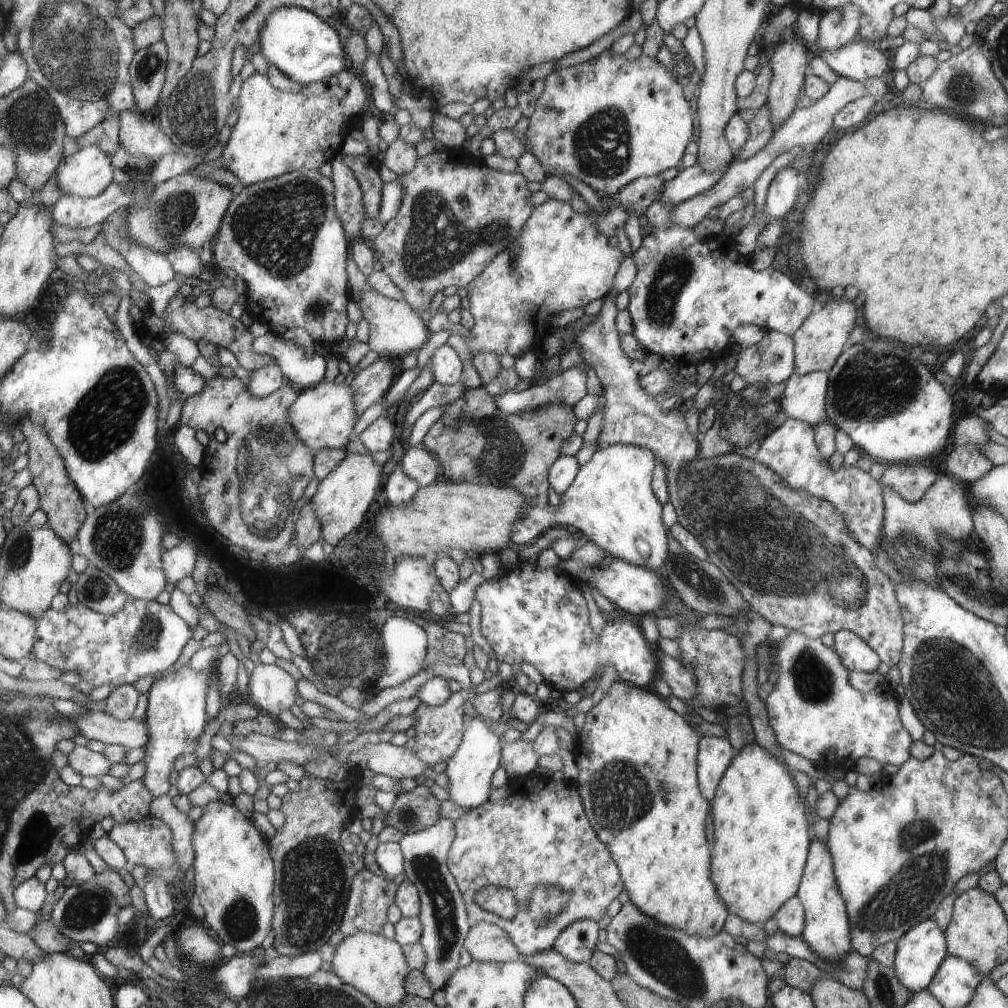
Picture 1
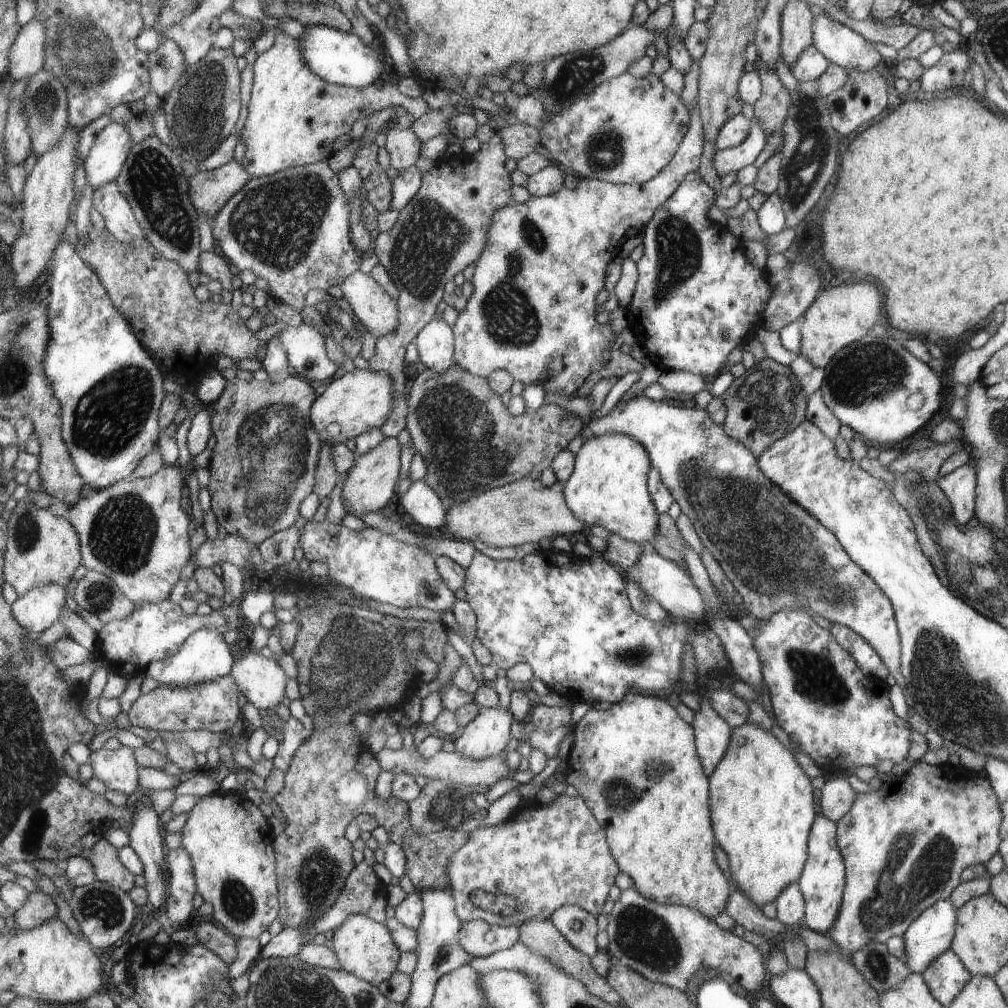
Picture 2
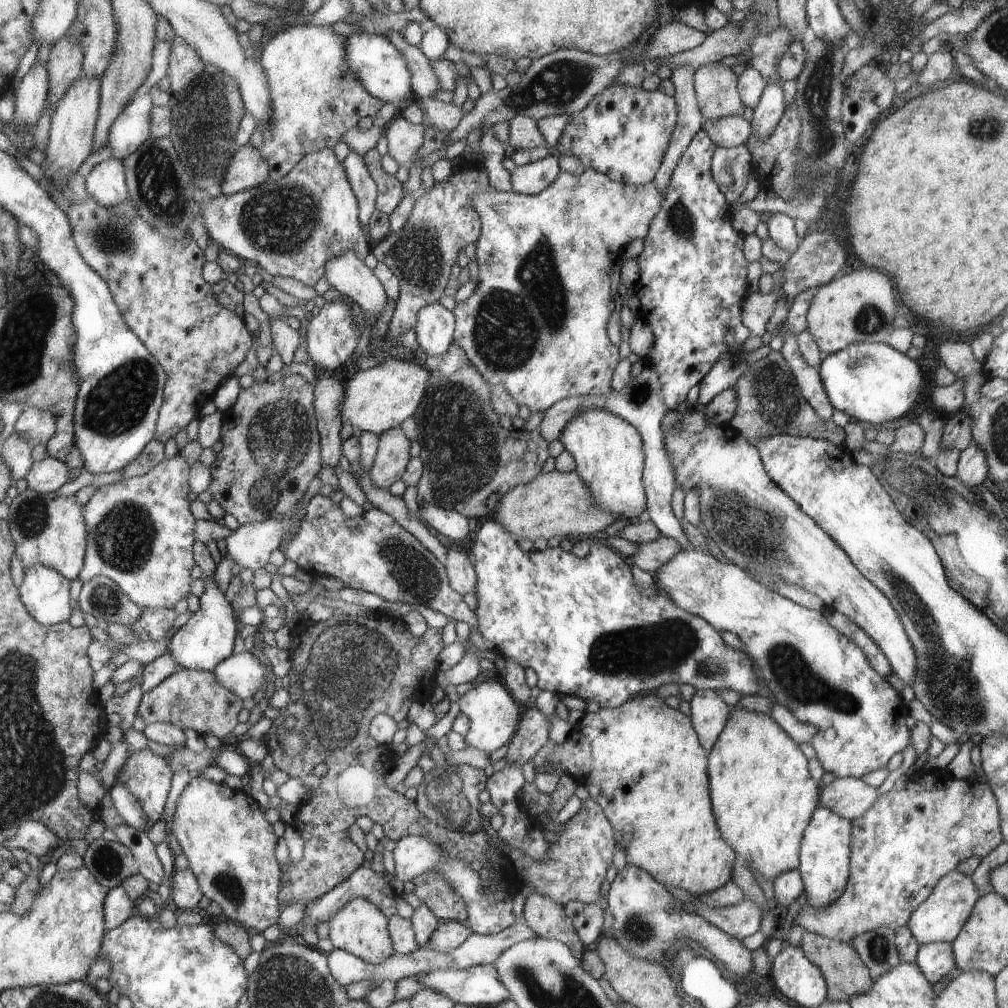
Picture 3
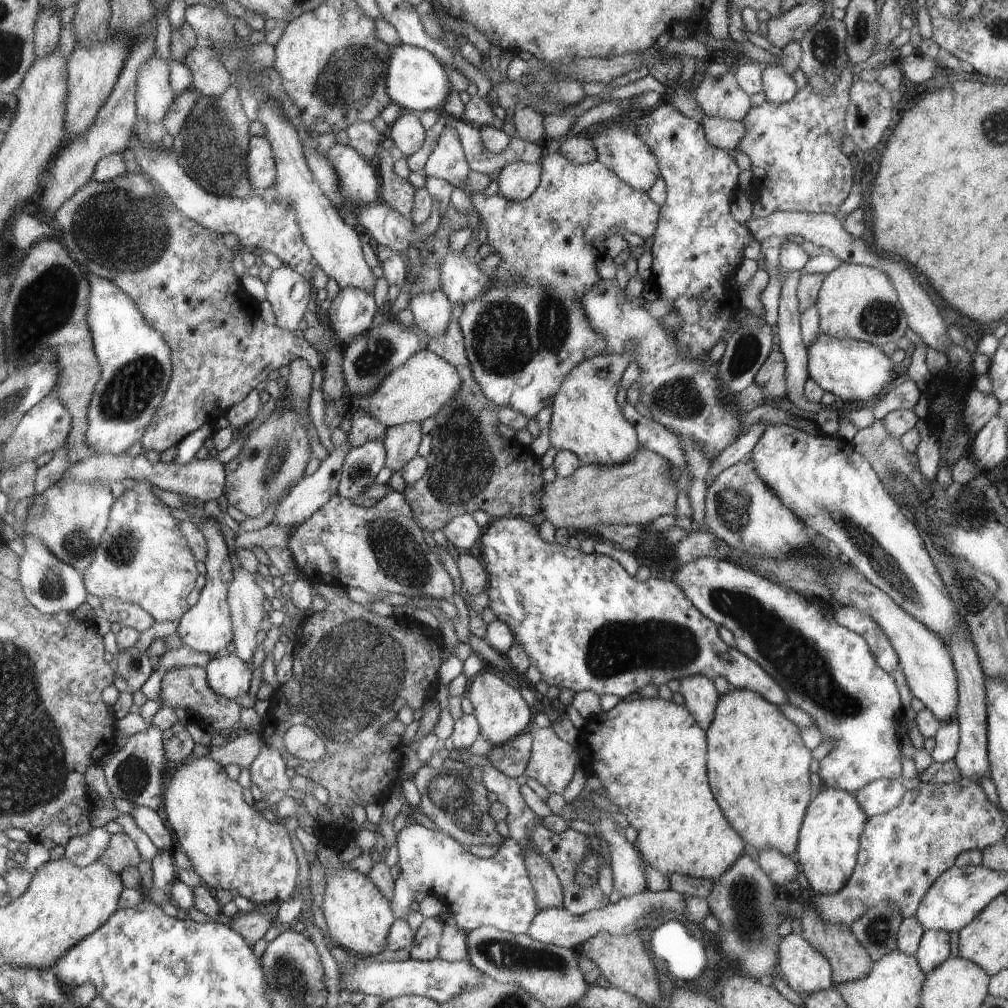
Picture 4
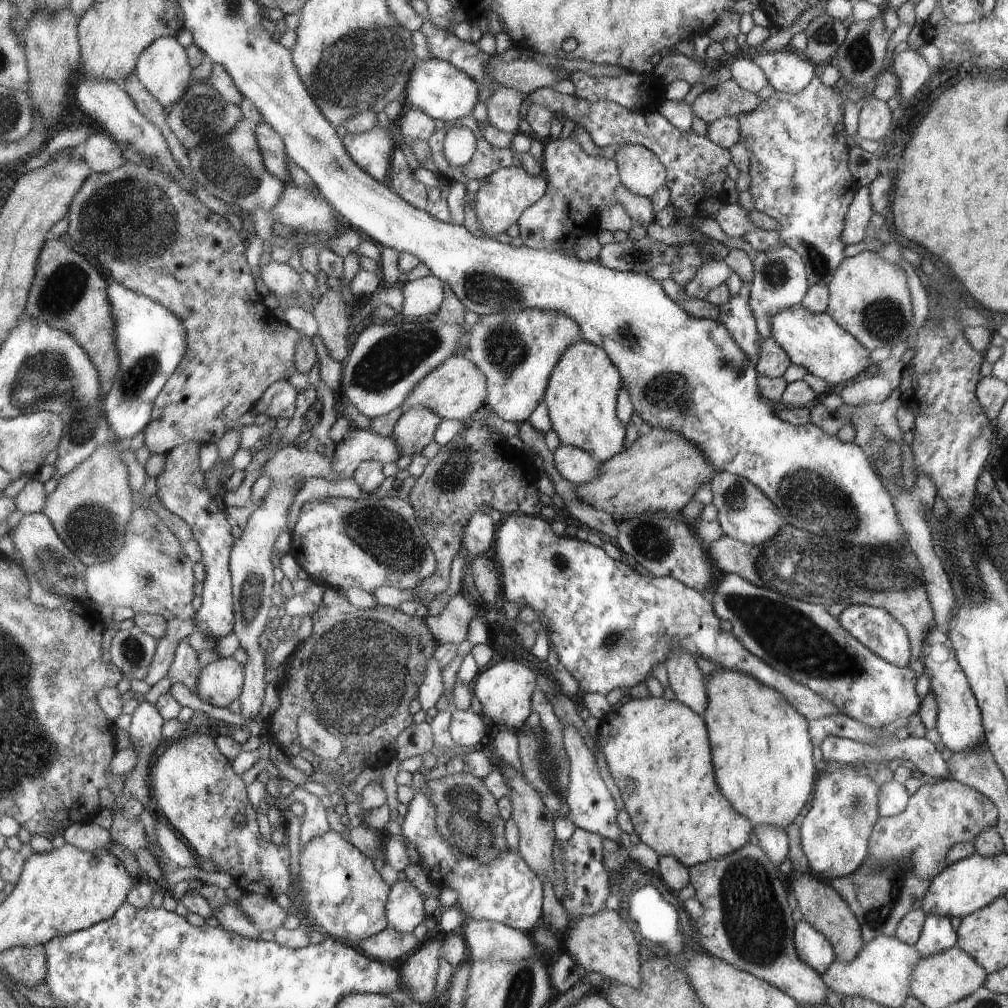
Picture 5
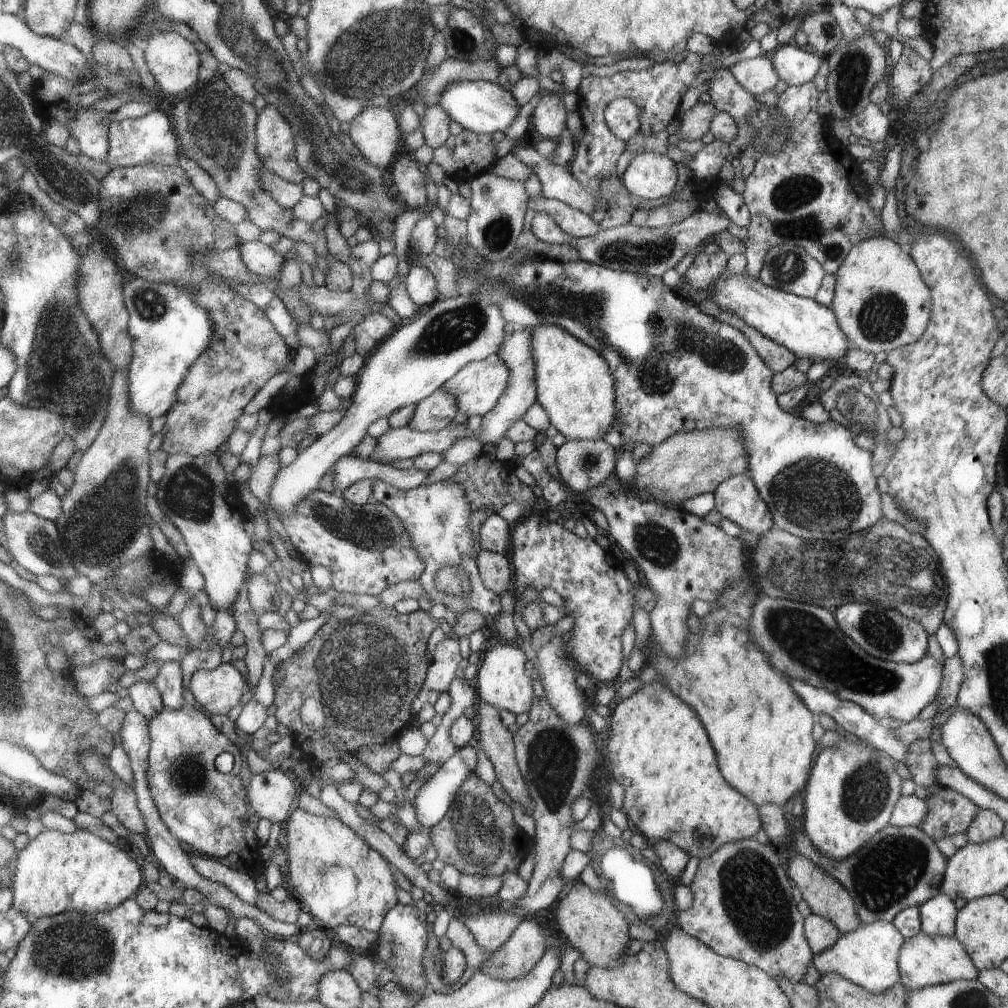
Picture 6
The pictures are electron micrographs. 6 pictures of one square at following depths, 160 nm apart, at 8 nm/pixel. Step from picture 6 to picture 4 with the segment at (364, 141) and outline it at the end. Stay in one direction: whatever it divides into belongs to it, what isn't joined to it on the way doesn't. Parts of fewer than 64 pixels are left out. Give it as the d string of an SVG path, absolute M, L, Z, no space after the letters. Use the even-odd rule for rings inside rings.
M334 142L328 152L350 198L357 199L358 202L380 200L381 168L375 160L366 158L361 151L339 142Z

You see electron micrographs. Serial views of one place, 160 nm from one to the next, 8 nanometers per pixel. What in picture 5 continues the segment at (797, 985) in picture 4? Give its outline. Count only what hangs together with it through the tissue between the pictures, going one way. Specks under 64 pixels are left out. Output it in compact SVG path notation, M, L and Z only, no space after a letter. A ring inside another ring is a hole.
M802 920L798 923L794 942L798 956L824 976L825 970L828 970L836 959L833 946L828 938L810 926L810 923Z

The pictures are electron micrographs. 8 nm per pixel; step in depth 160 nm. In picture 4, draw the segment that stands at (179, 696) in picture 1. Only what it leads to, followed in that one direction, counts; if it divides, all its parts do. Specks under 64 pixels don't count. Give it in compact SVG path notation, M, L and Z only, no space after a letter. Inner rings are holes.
M178 494L183 501L183 510L190 516L190 522L198 526L198 530L206 538L206 586L200 592L200 599L190 611L185 614L180 622L176 634L180 636L183 647L189 647L196 652L210 654L225 653L225 650L233 642L233 620L230 620L229 610L229 586L232 584L232 562L226 552L226 544L222 540L222 526L217 518L206 517L204 505L196 499L188 498L184 494Z

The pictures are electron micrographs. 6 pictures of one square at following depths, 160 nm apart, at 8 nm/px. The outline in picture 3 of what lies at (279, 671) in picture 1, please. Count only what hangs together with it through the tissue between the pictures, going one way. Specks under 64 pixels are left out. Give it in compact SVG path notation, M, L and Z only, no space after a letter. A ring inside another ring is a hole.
M252 652L232 654L213 671L216 682L240 699L252 698L266 683L268 664L262 664Z

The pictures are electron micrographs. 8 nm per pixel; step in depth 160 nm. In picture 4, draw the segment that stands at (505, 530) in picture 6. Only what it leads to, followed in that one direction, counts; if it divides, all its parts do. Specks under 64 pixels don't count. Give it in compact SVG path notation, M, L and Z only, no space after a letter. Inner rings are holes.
M464 513L456 517L443 530L450 547L456 553L469 552L469 550L483 536L484 528L480 528L472 513Z

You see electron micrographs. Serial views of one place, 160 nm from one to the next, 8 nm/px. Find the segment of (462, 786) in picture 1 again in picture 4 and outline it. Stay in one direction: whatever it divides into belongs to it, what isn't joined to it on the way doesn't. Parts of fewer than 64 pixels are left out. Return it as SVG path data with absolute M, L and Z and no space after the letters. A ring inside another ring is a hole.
M480 672L474 676L470 680L464 698L468 698L474 706L473 716L476 716L480 724L482 738L493 746L499 746L514 736L520 736L520 732L524 732L524 728L532 720L532 710L528 708L522 694L516 688L508 686L502 678L490 672Z

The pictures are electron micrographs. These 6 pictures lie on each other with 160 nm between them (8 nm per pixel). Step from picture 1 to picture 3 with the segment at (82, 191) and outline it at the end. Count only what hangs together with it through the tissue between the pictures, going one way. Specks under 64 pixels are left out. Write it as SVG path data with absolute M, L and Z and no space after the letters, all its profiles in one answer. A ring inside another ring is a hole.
M150 92L131 102L129 108L113 126L108 148L116 160L124 161L149 141L150 126L153 124L154 104Z

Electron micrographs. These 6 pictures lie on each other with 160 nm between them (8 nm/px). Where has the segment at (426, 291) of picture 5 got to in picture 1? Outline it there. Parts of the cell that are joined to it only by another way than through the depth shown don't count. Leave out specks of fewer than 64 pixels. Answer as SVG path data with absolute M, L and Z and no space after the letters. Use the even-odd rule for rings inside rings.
M448 344L438 348L429 358L428 363L436 382L448 385L462 382L462 362L456 351Z

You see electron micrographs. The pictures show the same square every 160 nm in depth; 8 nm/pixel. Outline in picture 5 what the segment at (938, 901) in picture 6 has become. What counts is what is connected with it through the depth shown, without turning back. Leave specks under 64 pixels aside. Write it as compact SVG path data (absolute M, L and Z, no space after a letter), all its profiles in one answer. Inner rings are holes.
M928 913L919 939L914 946L920 952L921 959L957 946L957 934L948 917Z

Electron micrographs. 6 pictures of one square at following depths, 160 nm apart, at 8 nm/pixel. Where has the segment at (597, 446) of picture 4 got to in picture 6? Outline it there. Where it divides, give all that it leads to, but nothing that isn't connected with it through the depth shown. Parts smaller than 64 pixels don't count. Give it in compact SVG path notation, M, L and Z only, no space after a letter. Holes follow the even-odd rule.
M552 324L528 328L533 335L536 360L537 402L546 410L556 432L568 440L604 440L616 418L616 384L609 363L593 347Z

